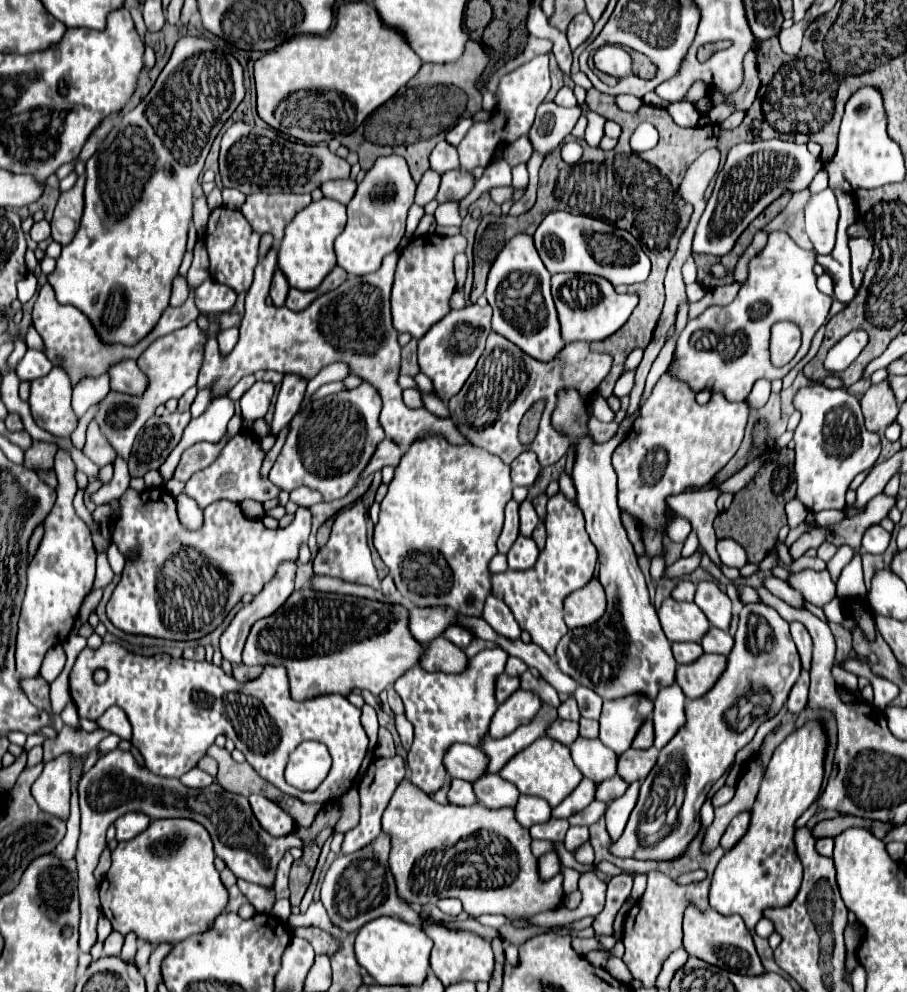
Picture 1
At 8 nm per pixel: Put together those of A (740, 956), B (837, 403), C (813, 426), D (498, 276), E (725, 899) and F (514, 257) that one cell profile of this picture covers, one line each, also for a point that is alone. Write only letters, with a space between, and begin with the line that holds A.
A
B C
D F
E

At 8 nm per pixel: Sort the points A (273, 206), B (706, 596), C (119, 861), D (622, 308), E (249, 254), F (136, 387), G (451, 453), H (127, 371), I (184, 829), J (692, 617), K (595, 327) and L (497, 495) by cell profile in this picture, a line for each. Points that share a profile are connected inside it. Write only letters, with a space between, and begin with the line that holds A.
A
B
C I
D K
E
F H
G L
J

